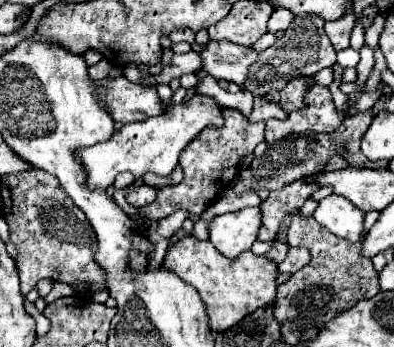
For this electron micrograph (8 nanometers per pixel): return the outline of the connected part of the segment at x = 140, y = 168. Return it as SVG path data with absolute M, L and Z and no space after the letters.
M192 95L184 99L182 103L168 105L166 111L156 117L122 125L120 129L114 131L114 135L108 141L78 149L76 155L86 167L88 187L108 189L114 183L116 175L124 171L130 171L136 179L140 179L148 171L158 175L170 175L174 167L178 165L180 153L186 149L190 141L194 141L202 133L202 129L222 127L222 125L224 125L224 119L222 119L220 103L206 95Z

